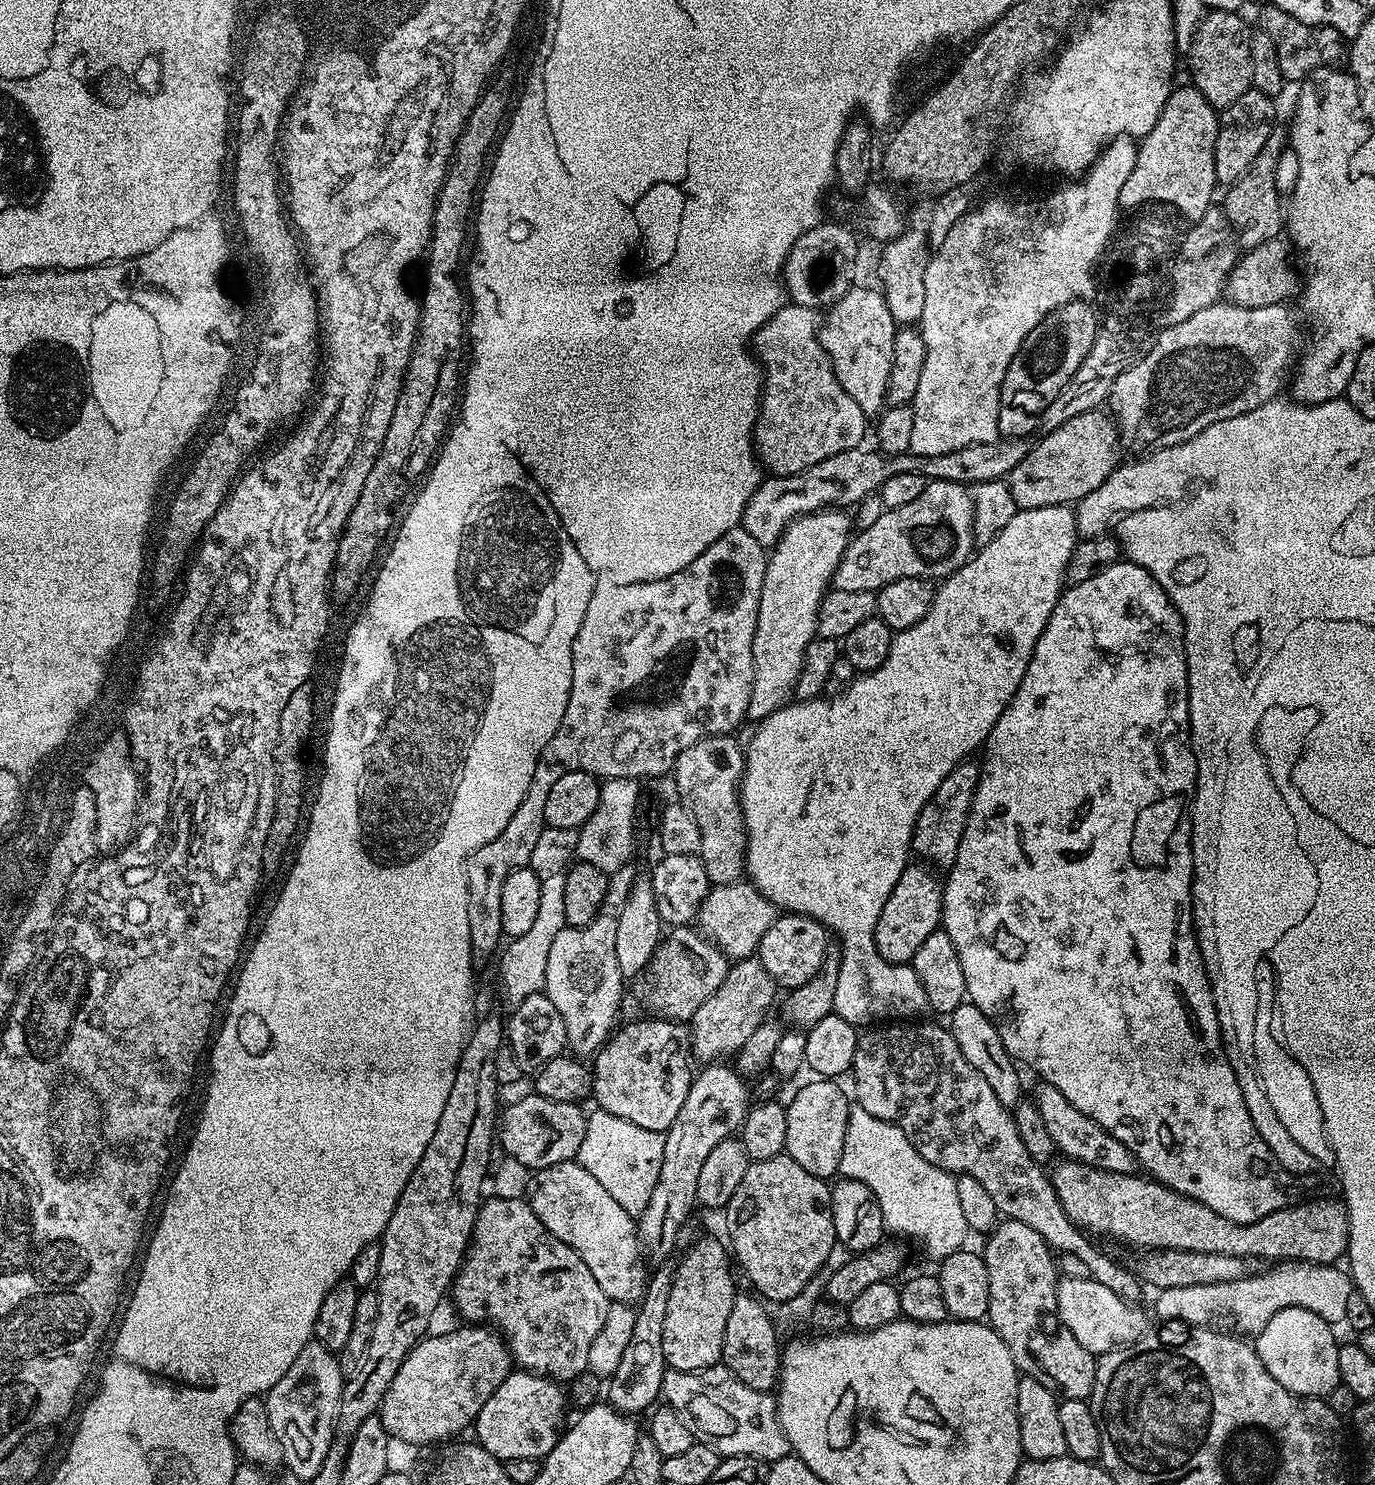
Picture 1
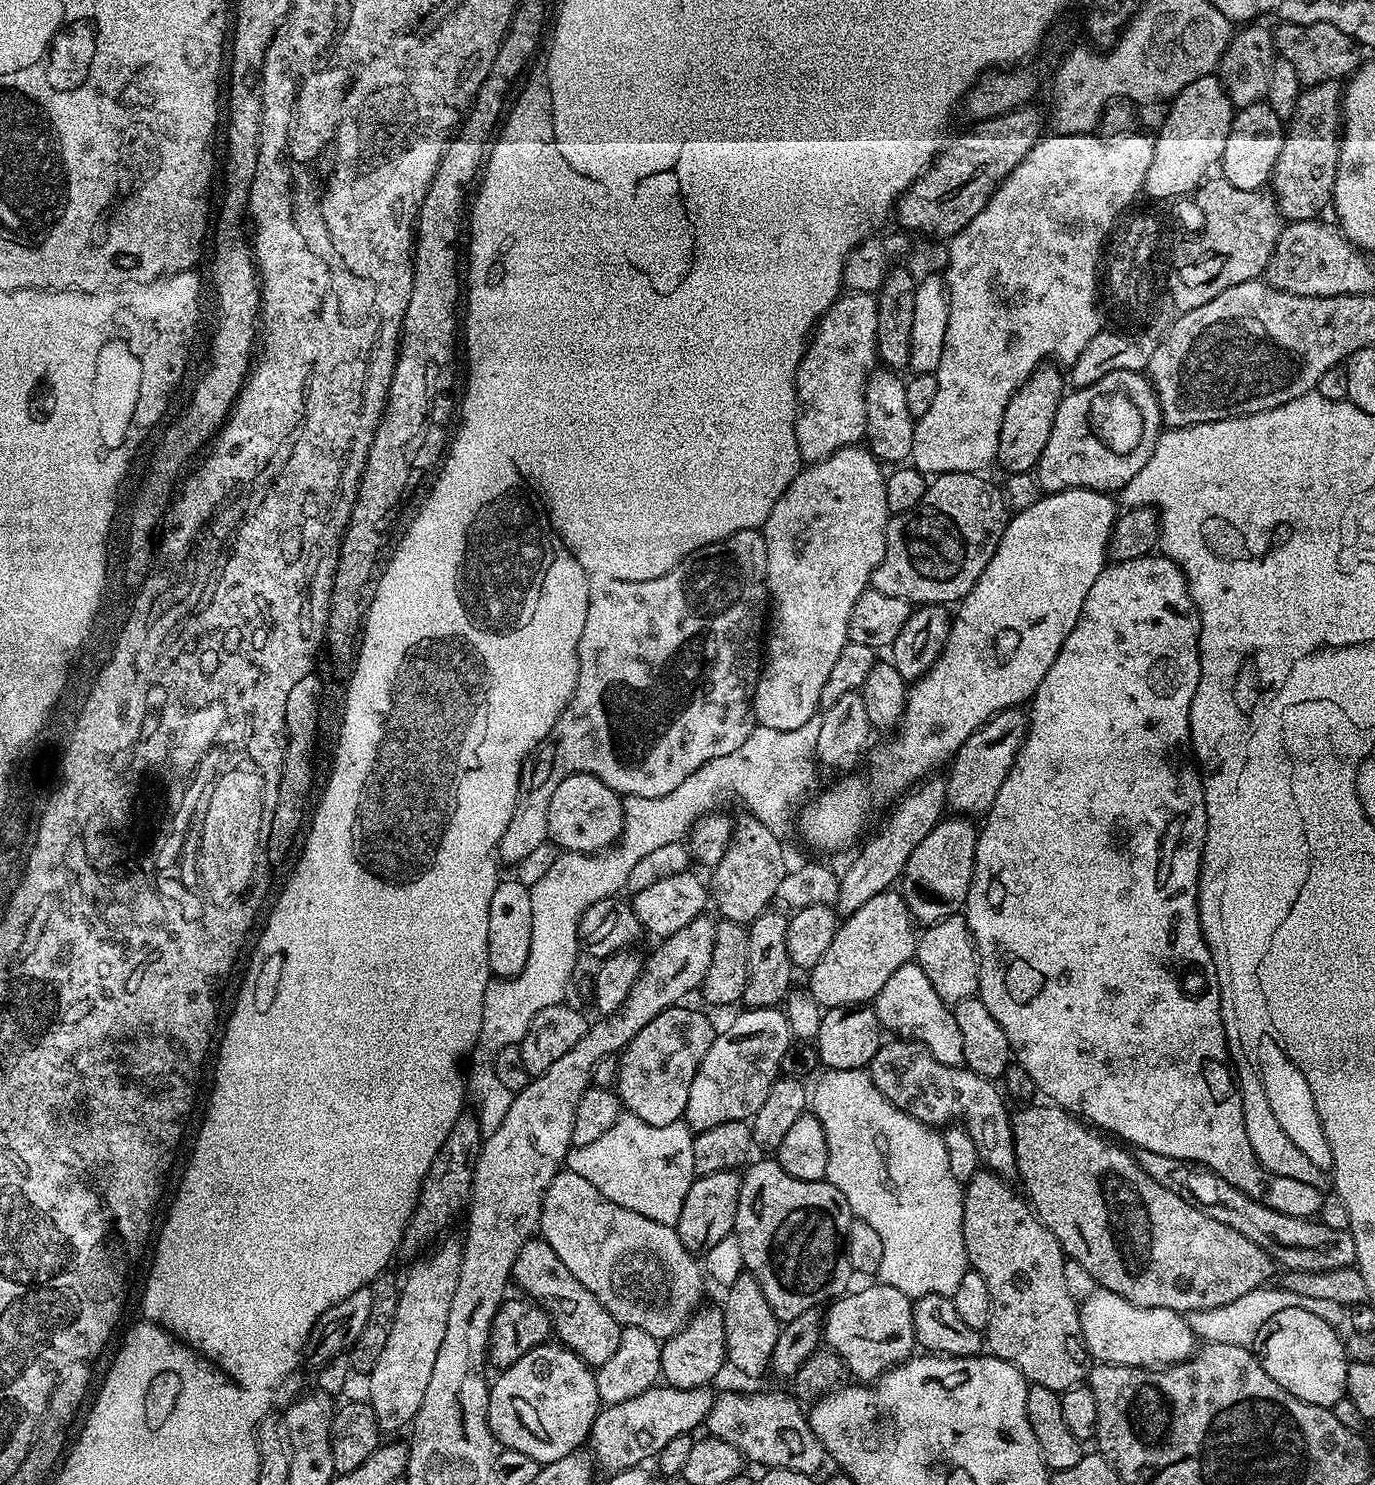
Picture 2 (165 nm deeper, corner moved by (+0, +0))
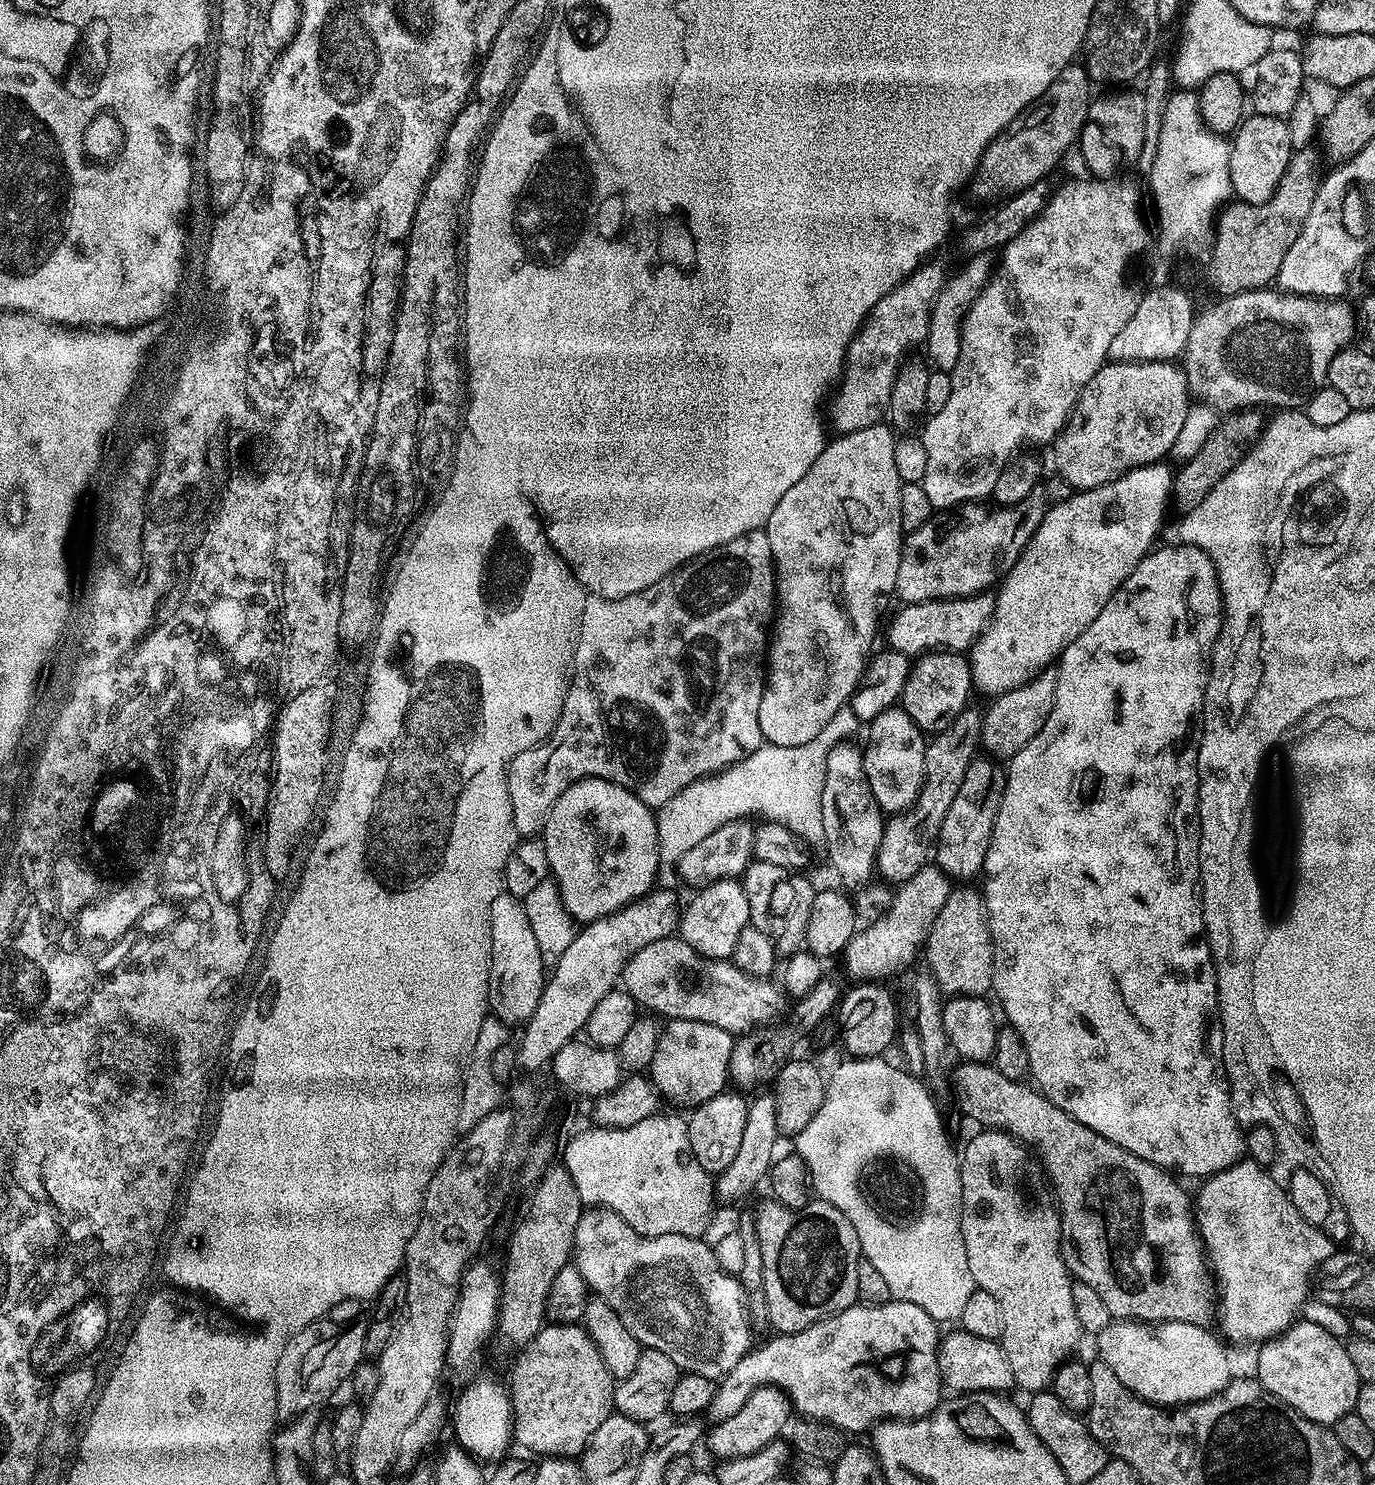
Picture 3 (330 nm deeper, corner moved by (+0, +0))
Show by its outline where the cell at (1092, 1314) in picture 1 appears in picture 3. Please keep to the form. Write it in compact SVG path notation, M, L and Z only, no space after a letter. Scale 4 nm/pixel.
M1127 1318L1113 1319L1095 1337L1098 1359L1114 1374L1118 1374L1118 1382L1126 1386L1136 1396L1161 1406L1179 1406L1194 1404L1198 1400L1210 1398L1221 1392L1234 1376L1232 1364L1228 1361L1228 1352L1220 1345L1221 1337L1215 1336L1212 1330L1202 1326L1194 1326L1186 1322L1145 1322Z

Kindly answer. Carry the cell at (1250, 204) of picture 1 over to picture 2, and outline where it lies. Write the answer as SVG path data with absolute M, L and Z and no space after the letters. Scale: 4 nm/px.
M1327 80L1305 87L1294 106L1294 114L1286 121L1282 150L1278 162L1274 162L1270 181L1271 195L1285 221L1315 220L1323 208L1329 207L1340 161L1341 131L1341 81Z

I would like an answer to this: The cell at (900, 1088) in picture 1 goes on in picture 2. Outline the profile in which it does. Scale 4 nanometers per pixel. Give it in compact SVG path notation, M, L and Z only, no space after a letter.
M892 1038L889 1044L888 1041L881 1043L866 1071L874 1086L878 1086L880 1093L895 1108L929 1126L959 1122L974 1140L987 1171L995 1172L1001 1178L1017 1175L1012 1116L1004 1105L1001 1089L997 1085L996 1089L989 1077L980 1076L967 1066L940 1061L925 1044L912 1038Z

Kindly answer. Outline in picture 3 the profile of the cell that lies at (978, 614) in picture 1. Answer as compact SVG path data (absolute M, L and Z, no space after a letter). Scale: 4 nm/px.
M1157 462L1148 464L1144 468L1135 468L1130 470L1125 476L1120 476L1108 484L1103 484L1097 488L1073 491L1072 496L1066 498L1065 501L1051 505L1047 509L1045 517L1042 518L1041 525L1037 528L1037 532L1030 538L1028 544L1022 550L1019 558L1013 562L1011 568L1003 573L1002 579L998 584L1000 593L995 593L994 596L992 618L970 649L972 686L977 693L985 692L988 698L995 698L1006 694L1010 690L1014 690L1018 686L1029 684L1031 680L1036 679L1036 675L1039 672L1045 671L1051 665L1048 664L1051 660L1053 663L1059 657L1066 646L1070 646L1070 642L1074 642L1080 637L1082 630L1086 630L1086 626L1090 626L1090 622L1094 622L1094 618L1098 618L1098 614L1102 614L1102 606L1106 606L1106 602L1110 602L1110 598L1116 593L1116 589L1122 586L1122 582L1126 582L1126 578L1130 578L1134 566L1138 566L1140 559L1153 551L1154 545L1157 543L1157 541L1155 542L1156 535L1159 534L1160 527L1164 524L1164 511L1170 508L1172 481L1174 479L1173 469L1168 469L1166 465L1167 463Z

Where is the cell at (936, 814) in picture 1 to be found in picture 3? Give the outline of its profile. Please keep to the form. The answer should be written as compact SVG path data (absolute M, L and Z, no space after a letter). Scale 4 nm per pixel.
M1045 670L1036 675L1035 680L1029 684L1018 686L1006 694L995 697L988 708L988 713L984 712L980 726L980 741L989 757L1010 758L1030 742L1042 730L1046 718L1052 713L1052 707L1056 701L1056 674L1055 671Z

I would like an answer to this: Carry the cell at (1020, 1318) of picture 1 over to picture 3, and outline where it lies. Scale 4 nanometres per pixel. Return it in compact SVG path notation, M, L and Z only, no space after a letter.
M980 1130L980 1133L965 1146L964 1152L959 1157L960 1181L962 1182L962 1210L960 1211L960 1225L962 1226L962 1242L966 1246L966 1262L970 1262L970 1274L972 1283L977 1288L994 1294L998 1306L1002 1306L1002 1334L999 1345L1004 1349L1006 1362L1010 1362L1010 1374L1018 1389L1025 1388L1028 1394L1045 1391L1051 1385L1054 1374L1060 1365L1065 1363L1073 1355L1072 1352L1080 1344L1082 1329L1078 1322L1078 1314L1074 1314L1074 1297L1070 1294L1073 1277L1064 1264L1060 1253L1060 1214L1054 1203L1054 1196L1046 1187L1046 1177L1033 1153L1025 1145L1016 1140L1006 1132L995 1130Z

